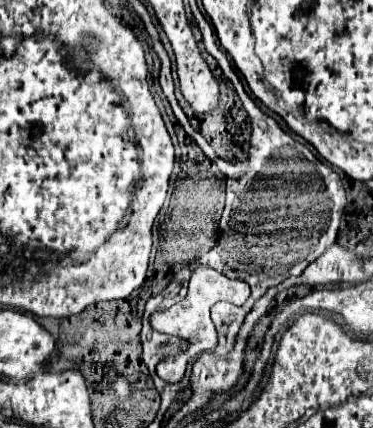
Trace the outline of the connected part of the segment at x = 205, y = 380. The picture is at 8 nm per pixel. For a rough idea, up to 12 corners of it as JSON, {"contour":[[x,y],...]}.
{"contour":[[246,341],[226,359],[202,353],[190,375],[190,407],[228,391],[242,375]]}

